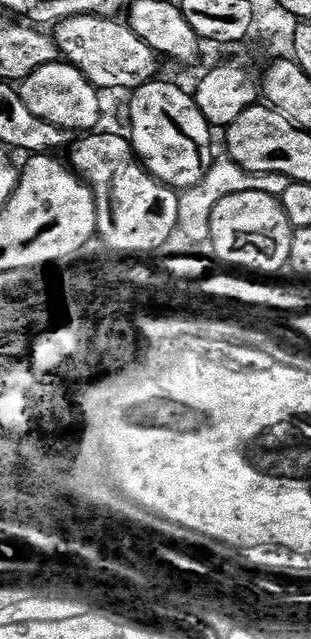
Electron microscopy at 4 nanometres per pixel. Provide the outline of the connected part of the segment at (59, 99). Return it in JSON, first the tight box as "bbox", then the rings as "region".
{"bbox":[20,62,102,134],"region":[[[59,62],[40,66],[27,80],[21,81],[20,91],[24,98],[24,106],[36,114],[36,118],[44,118],[44,122],[52,122],[52,126],[67,128],[71,134],[86,134],[97,129],[98,119],[102,116],[102,100],[99,89],[89,84],[72,65]]]}

